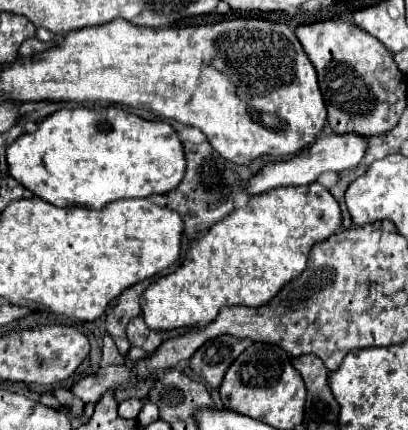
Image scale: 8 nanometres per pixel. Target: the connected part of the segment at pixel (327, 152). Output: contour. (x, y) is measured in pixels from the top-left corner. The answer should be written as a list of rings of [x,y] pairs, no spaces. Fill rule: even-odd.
[[[331,134],[327,138],[319,138],[311,148],[309,148],[309,154],[299,154],[291,160],[285,160],[285,162],[271,162],[263,168],[263,172],[259,172],[257,176],[253,176],[249,180],[249,188],[247,192],[251,194],[261,194],[261,192],[267,192],[271,188],[277,188],[277,186],[305,186],[305,184],[313,184],[317,180],[319,174],[323,172],[341,172],[341,170],[349,170],[349,168],[355,168],[361,158],[365,156],[365,150],[367,150],[367,138],[359,136],[359,134]]]

